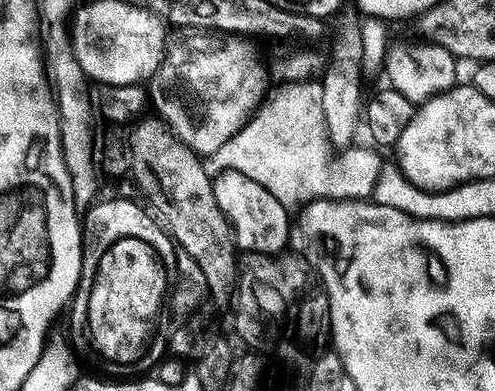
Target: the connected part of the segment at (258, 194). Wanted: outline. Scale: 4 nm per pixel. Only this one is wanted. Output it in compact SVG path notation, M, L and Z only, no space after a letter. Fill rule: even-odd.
M223 171L212 178L218 207L228 218L235 235L235 245L244 252L276 256L288 242L290 210L278 202L261 184L238 171Z

